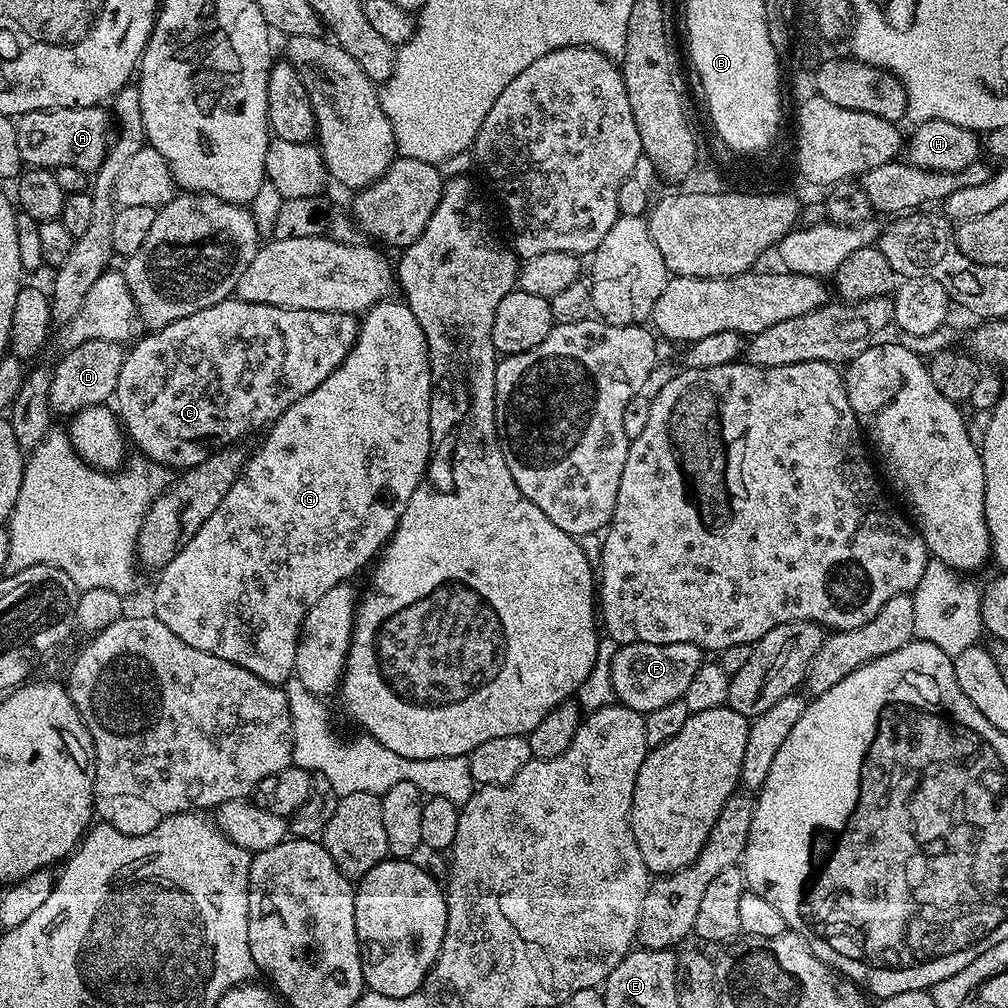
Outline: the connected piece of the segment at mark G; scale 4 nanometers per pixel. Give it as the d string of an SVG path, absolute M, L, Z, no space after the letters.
M389 298L363 313L359 325L360 333L356 336L350 354L346 354L344 361L332 371L326 382L314 386L314 390L310 390L306 398L290 406L290 410L281 414L267 429L269 432L264 445L253 456L251 453L247 457L234 486L230 486L230 490L226 490L226 498L218 502L218 510L214 510L214 514L210 514L206 522L202 522L194 538L186 542L183 550L165 568L159 569L157 576L160 577L152 592L151 611L156 619L170 626L170 630L174 630L174 634L178 634L178 638L182 638L186 646L194 646L194 650L206 650L206 654L226 658L226 662L234 662L271 684L283 685L293 675L296 642L300 627L304 624L304 615L308 613L310 606L314 606L314 602L318 602L318 598L322 598L326 590L334 590L334 586L351 581L355 572L362 571L364 567L367 569L377 559L378 553L392 536L392 531L398 526L400 515L406 510L406 502L410 502L414 490L418 490L428 468L428 458L432 454L432 363L428 357L424 331L422 326L418 326L418 318L414 318L407 304Z

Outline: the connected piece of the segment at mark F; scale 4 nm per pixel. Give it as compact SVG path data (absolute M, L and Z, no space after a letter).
M621 644L610 666L612 695L625 708L641 714L653 712L684 697L701 663L702 650L693 644Z

